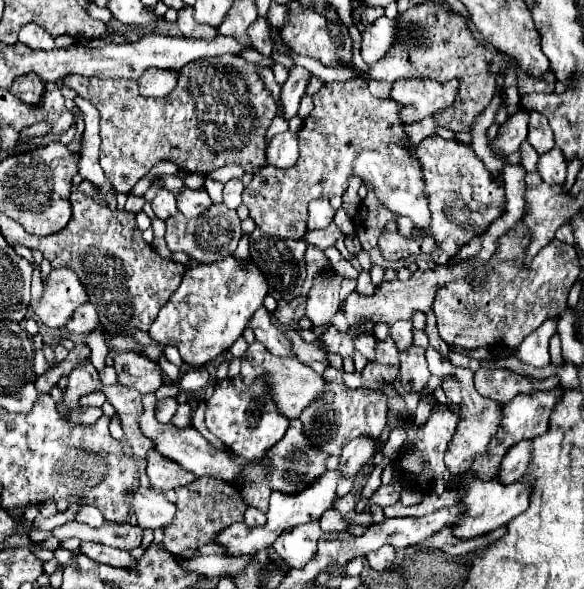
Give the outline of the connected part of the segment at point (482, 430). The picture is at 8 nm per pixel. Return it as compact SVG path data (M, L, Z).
M428 346L426 348L426 360L428 360L428 366L430 366L430 372L436 374L436 376L454 376L458 382L460 382L460 388L462 388L462 402L458 406L458 412L460 412L460 422L458 422L458 430L456 430L456 436L452 440L452 444L448 446L446 450L446 468L450 470L452 476L458 476L458 474L464 474L470 466L472 466L472 460L476 458L476 454L484 454L486 452L486 446L490 442L490 438L496 434L498 430L498 424L500 424L500 418L502 418L502 412L500 412L500 404L490 400L490 398L484 398L480 396L476 390L474 390L474 382L472 382L472 370L468 368L456 368L450 364L450 360L440 354L436 348Z

